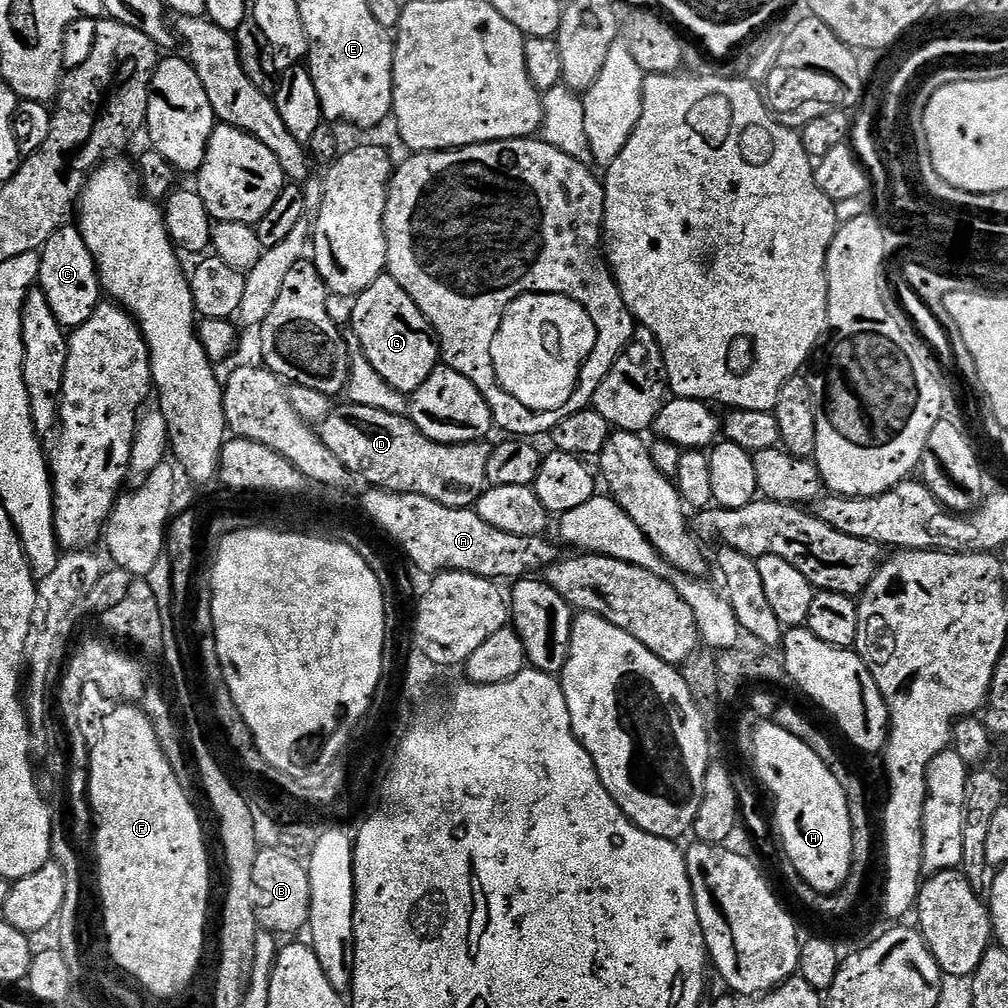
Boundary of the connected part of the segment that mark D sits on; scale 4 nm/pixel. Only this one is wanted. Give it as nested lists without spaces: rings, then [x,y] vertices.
[[[342,403],[333,407],[322,425],[322,439],[326,450],[346,466],[353,477],[365,480],[373,489],[383,489],[385,492],[398,492],[421,495],[441,503],[442,506],[452,508],[471,509],[479,500],[481,492],[486,488],[486,462],[490,451],[489,445],[484,442],[474,444],[443,444],[426,438],[412,425],[407,415],[395,416],[382,410],[374,410],[370,406],[361,404]]]

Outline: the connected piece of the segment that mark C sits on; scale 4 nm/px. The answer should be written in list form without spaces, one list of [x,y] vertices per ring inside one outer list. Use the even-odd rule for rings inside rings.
[[[65,226],[50,234],[38,255],[40,257],[38,288],[44,293],[54,318],[65,330],[82,326],[92,316],[96,305],[101,303],[102,289],[98,269],[80,238],[79,227]]]

